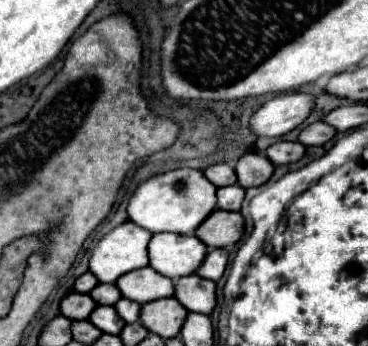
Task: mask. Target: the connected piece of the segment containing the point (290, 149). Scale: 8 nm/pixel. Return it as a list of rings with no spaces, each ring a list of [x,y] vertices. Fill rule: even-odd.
[[[276,142],[272,146],[268,146],[266,156],[270,158],[272,164],[292,164],[298,162],[304,156],[304,146],[298,142]]]

